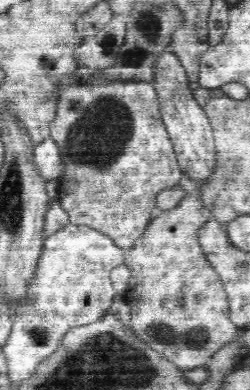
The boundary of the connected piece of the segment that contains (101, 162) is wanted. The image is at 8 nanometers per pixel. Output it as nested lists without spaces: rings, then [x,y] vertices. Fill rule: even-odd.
[[[116,80],[107,85],[82,83],[80,85],[72,86],[71,89],[64,90],[61,95],[57,116],[50,124],[50,131],[52,141],[56,142],[56,147],[58,152],[60,152],[60,158],[62,160],[62,173],[60,178],[56,179],[58,182],[58,203],[60,203],[60,199],[64,199],[64,197],[68,197],[68,195],[72,195],[72,197],[76,199],[76,203],[74,203],[72,207],[68,207],[68,209],[66,209],[66,203],[62,203],[62,209],[68,214],[69,223],[92,227],[93,229],[112,237],[120,247],[128,249],[129,244],[138,239],[141,233],[145,231],[145,228],[151,223],[152,209],[155,208],[156,199],[159,198],[160,193],[179,185],[181,176],[183,175],[183,172],[179,167],[179,157],[176,155],[174,144],[165,128],[165,123],[163,122],[161,111],[159,110],[156,88],[151,82],[134,80],[128,80],[128,82]]]

